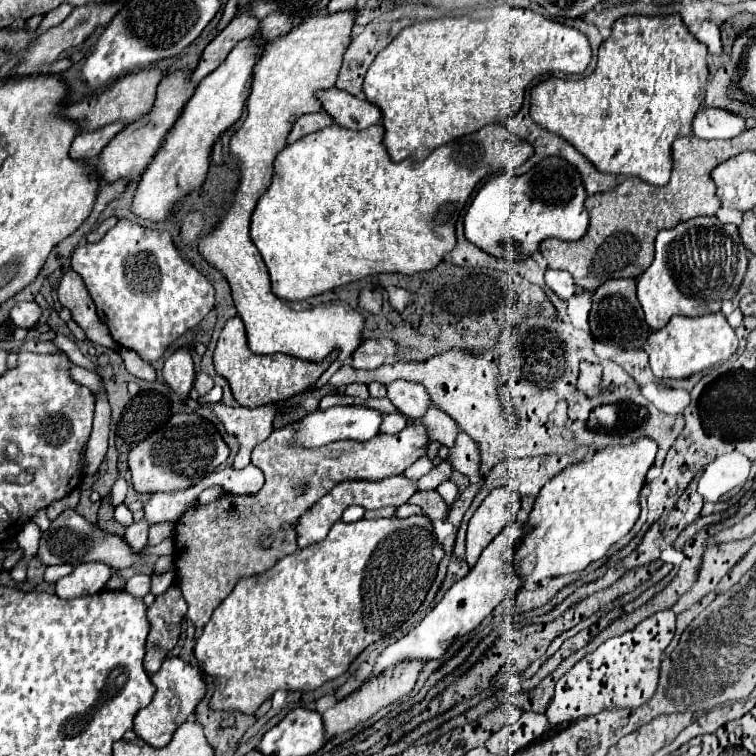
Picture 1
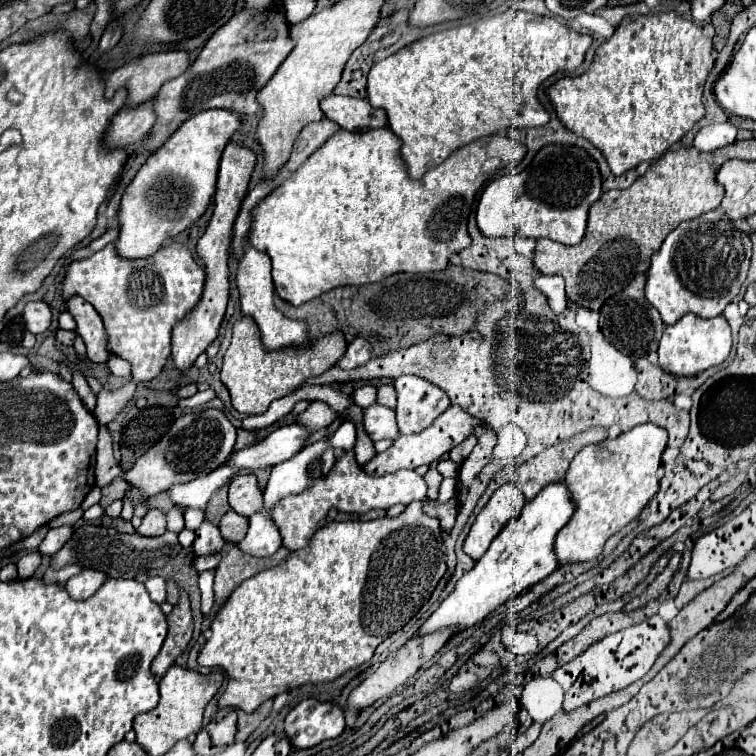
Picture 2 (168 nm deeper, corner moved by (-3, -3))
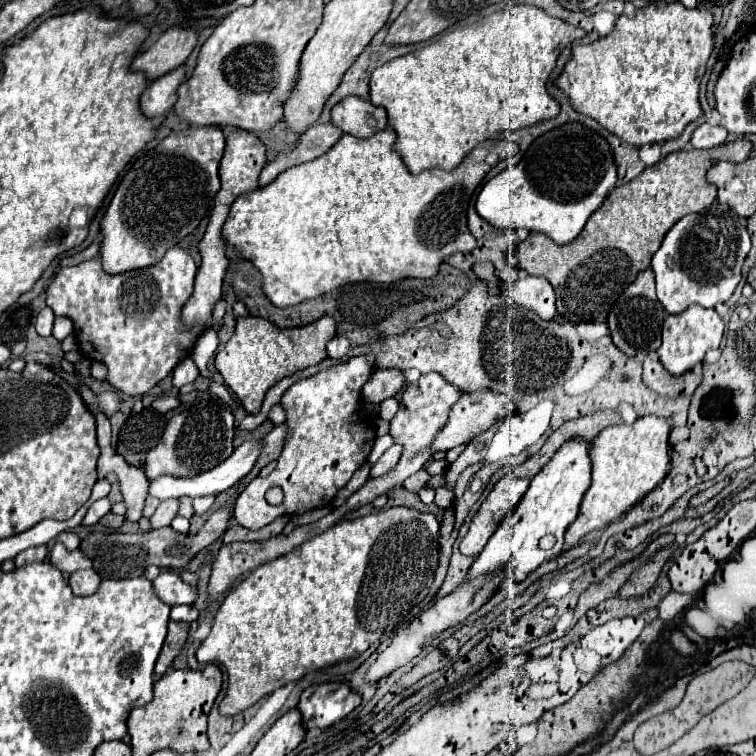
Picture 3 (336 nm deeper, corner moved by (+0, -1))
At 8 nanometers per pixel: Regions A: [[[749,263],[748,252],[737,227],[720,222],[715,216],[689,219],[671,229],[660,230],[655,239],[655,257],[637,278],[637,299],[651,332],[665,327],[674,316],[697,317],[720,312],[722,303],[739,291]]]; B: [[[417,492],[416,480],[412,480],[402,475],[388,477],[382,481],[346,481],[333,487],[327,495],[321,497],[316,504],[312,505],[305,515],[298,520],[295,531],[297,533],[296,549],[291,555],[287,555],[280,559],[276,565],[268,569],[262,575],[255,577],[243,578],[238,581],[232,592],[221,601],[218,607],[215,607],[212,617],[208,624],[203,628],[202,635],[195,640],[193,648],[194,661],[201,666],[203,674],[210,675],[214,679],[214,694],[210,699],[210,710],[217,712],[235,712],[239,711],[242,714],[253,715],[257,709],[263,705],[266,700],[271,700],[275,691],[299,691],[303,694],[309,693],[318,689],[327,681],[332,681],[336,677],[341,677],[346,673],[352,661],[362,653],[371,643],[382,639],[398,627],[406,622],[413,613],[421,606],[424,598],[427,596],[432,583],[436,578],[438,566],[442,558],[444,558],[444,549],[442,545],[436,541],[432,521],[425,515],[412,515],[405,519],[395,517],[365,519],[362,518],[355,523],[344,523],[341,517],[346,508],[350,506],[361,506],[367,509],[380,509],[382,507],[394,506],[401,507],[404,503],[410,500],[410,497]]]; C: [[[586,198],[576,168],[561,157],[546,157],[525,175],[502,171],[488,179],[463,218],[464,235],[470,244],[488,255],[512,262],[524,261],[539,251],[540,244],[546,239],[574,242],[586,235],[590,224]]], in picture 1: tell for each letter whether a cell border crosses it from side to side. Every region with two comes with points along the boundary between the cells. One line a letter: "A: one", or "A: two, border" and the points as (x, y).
A: one
B: two, border (340, 520), (329, 529), (322, 540), (299, 548)
C: one

